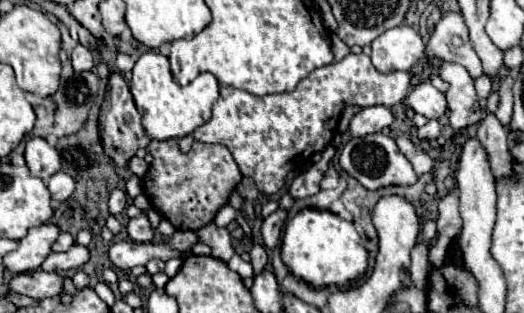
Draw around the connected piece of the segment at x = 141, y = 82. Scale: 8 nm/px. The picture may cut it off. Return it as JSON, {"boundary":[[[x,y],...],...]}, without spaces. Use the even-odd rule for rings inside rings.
{"boundary":[[[147,51],[137,59],[133,67],[131,93],[137,111],[143,117],[143,129],[147,131],[147,137],[155,141],[165,141],[165,139],[181,139],[211,119],[213,103],[219,97],[219,83],[211,73],[201,73],[189,85],[181,87],[171,77],[169,59],[163,57],[161,53]]]}

